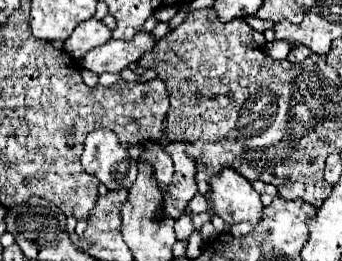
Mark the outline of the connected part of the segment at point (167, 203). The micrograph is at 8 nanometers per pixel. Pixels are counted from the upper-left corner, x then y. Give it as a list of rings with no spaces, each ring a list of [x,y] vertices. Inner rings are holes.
[[[170,142],[164,146],[166,154],[170,154],[174,162],[174,182],[166,186],[164,198],[162,198],[162,216],[178,220],[188,202],[194,198],[198,192],[194,174],[196,174],[196,164],[192,158],[186,156],[186,142]]]

